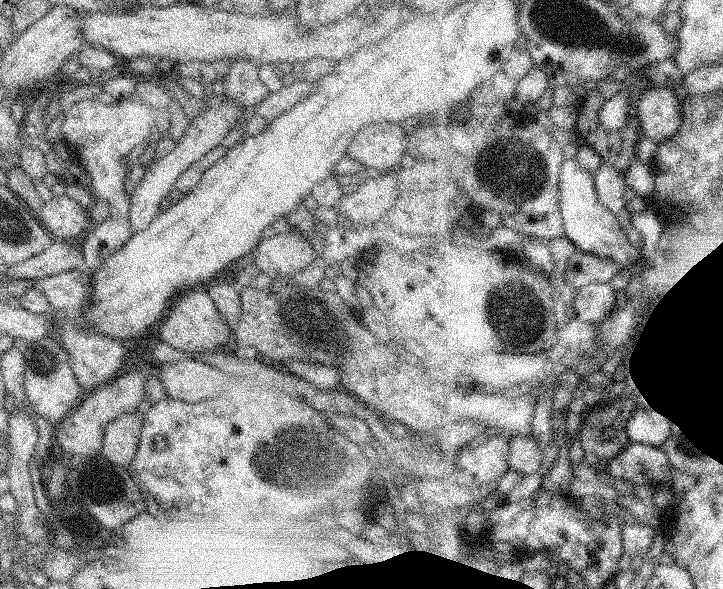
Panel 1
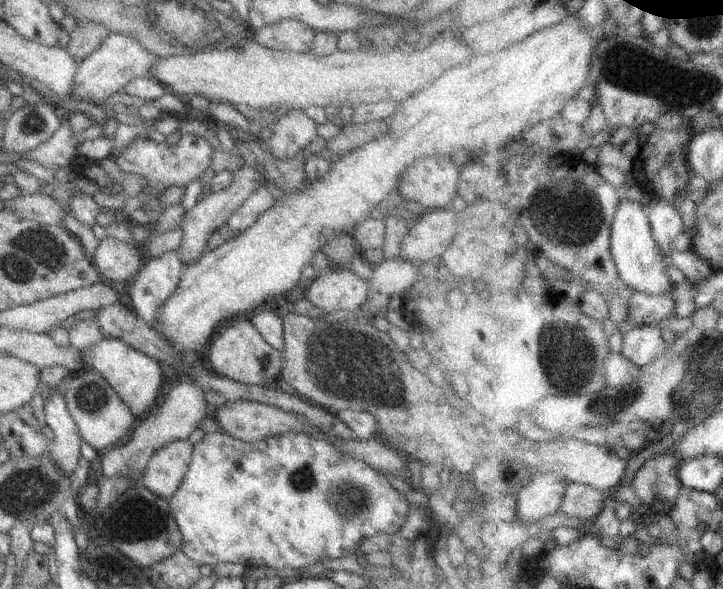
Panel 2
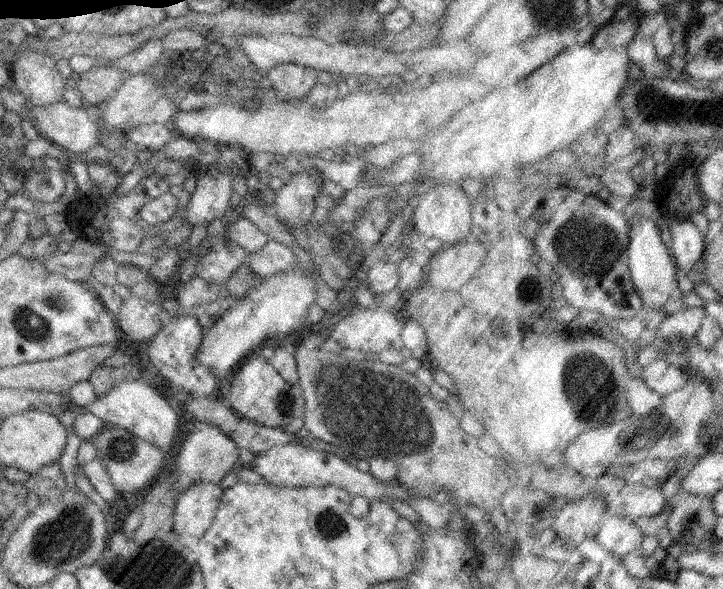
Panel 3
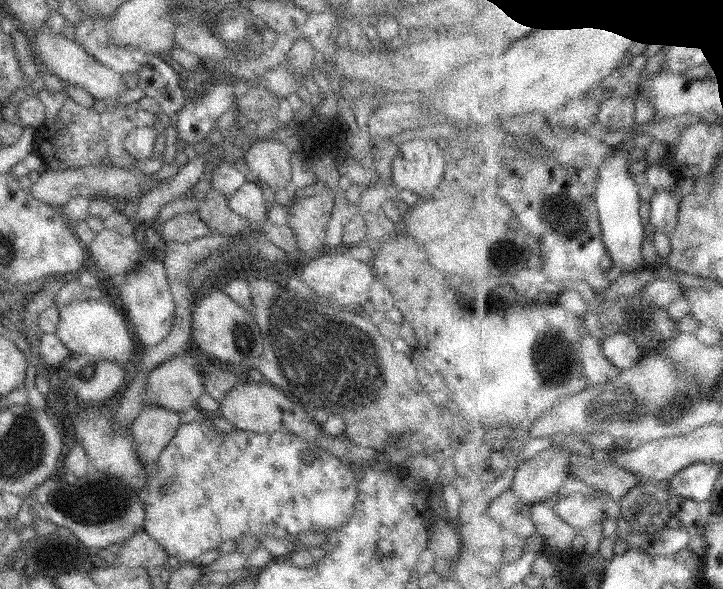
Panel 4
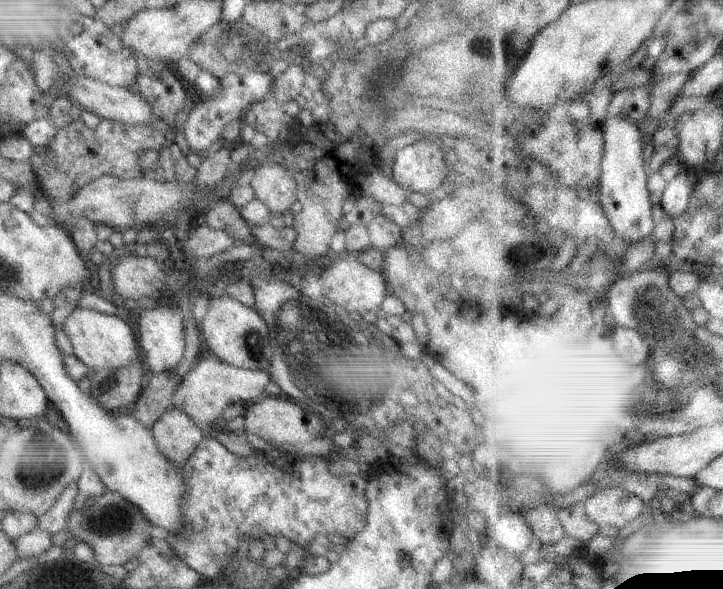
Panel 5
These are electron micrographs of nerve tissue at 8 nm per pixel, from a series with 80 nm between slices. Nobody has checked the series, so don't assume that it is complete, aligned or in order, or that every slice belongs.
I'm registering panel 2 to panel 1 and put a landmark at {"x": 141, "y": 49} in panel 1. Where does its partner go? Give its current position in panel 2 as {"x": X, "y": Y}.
{"x": 195, "y": 86}

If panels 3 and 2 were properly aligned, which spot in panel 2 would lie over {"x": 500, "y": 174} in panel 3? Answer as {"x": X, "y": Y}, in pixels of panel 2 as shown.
{"x": 486, "y": 138}

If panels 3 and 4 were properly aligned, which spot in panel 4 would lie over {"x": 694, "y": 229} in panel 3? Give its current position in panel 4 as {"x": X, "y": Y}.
{"x": 668, "y": 207}

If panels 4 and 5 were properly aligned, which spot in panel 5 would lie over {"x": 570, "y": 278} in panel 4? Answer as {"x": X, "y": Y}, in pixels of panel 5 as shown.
{"x": 582, "y": 276}

